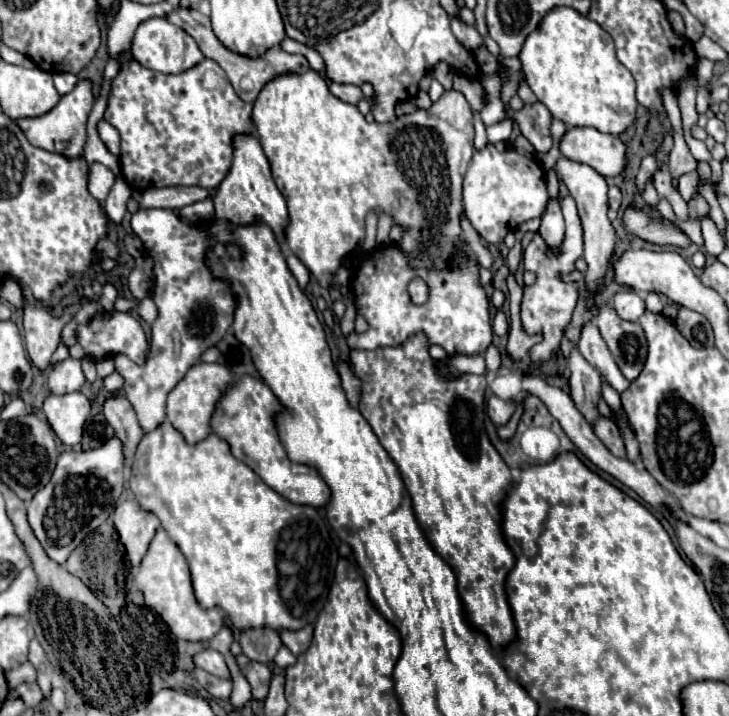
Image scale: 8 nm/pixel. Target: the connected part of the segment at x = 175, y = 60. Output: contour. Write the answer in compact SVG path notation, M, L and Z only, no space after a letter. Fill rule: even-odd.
M154 17L150 21L144 21L136 29L136 35L132 41L132 57L146 69L154 69L158 73L182 73L206 59L198 43L184 29L170 23L166 17Z

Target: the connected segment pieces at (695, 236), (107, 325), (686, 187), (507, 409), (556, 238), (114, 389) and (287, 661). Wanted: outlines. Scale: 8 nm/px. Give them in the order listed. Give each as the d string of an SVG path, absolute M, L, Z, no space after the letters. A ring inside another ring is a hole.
M688 219L682 223L682 231L698 245L702 245L702 233L700 233L700 221L698 219Z
M112 313L110 319L94 317L90 325L78 327L78 343L94 359L104 355L126 355L142 365L148 341L142 325L130 313Z
M688 173L688 175L680 177L680 181L678 181L678 183L680 183L680 185L678 185L680 195L684 197L684 201L690 201L690 199L692 199L692 195L698 191L698 175Z
M492 395L492 397L488 399L488 415L490 415L490 421L492 421L496 427L506 425L508 419L512 417L514 409L516 409L516 405L514 405L512 401L506 403L506 401L498 399L496 395Z
M550 199L542 217L540 217L540 235L544 241L548 241L550 251L556 251L560 247L560 241L564 239L564 219L560 211L558 199Z
M114 371L112 375L108 375L104 379L104 387L106 387L108 393L118 393L124 387L124 377L118 371Z
M280 647L278 649L278 653L276 653L276 657L274 657L274 663L280 667L280 669L286 669L286 667L290 667L290 665L294 665L296 663L296 657L290 653L290 649L288 647Z

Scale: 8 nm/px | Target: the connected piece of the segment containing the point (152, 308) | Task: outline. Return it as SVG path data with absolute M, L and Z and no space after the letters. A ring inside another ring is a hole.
M147 297L138 302L137 313L139 316L149 325L156 320L158 315L158 310L151 297Z

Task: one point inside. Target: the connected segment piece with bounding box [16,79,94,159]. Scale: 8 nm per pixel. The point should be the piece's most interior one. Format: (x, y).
(63, 130)

